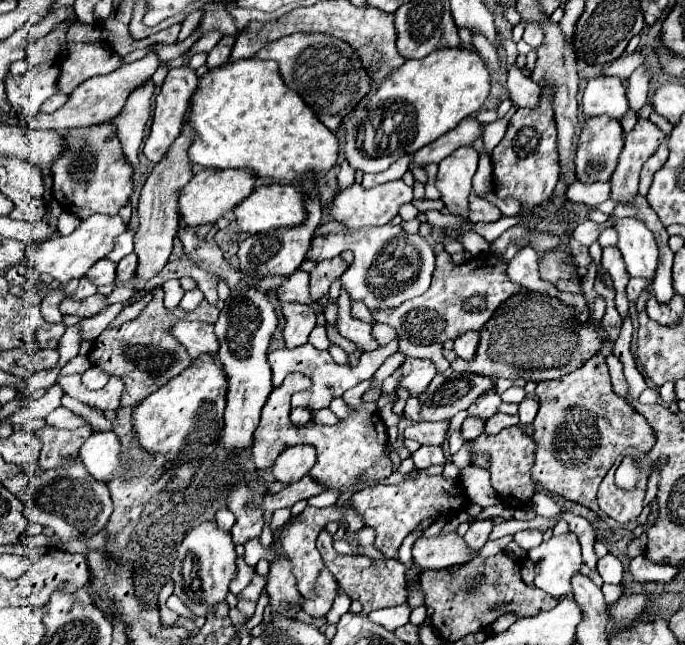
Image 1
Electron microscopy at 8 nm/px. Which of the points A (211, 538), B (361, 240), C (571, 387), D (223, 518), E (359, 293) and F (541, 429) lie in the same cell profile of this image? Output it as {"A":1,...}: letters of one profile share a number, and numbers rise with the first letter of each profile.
{"A":1,"B":2,"C":3,"D":4,"E":2,"F":3}

